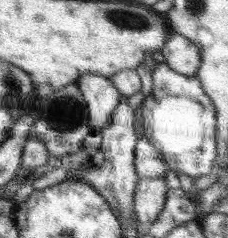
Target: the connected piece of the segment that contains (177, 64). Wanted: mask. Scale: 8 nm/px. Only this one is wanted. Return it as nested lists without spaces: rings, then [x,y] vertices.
[[[172,33],[160,52],[165,63],[180,74],[194,75],[201,63],[198,45],[181,34]]]

